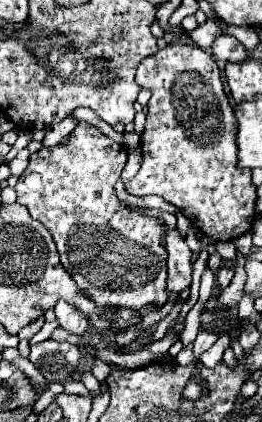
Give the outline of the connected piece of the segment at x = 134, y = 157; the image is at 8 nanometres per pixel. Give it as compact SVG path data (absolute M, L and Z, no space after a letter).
M140 148L128 150L128 159L126 165L122 171L121 179L124 183L132 179L138 172L141 162L141 150Z

